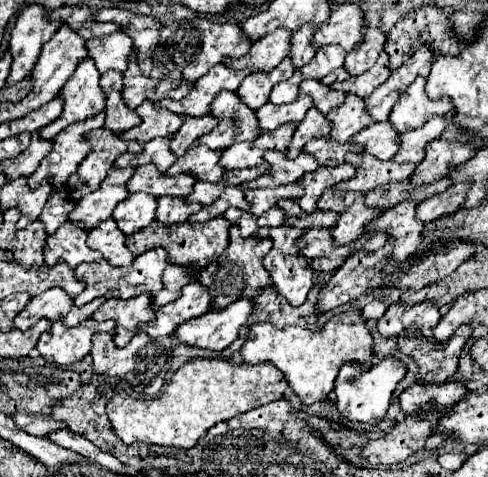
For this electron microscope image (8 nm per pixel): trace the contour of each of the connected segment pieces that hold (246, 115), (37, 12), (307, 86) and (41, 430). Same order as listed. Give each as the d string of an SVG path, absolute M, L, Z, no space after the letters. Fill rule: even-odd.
M220 91L208 113L218 119L218 125L210 133L198 137L198 143L208 145L210 149L226 149L232 143L254 141L260 133L254 111L250 111L236 93Z
M28 5L18 15L8 47L12 53L12 69L6 85L16 85L32 73L42 45L58 31L58 27L60 23L46 21L46 9L40 5Z
M304 81L300 83L300 95L312 97L312 107L316 107L320 113L328 115L332 109L340 107L344 103L344 93L334 91L332 87L322 85L320 81Z
M16 413L12 415L12 421L18 425L18 429L24 429L26 433L32 433L32 435L44 435L44 437L64 427L60 425L60 421L52 421L42 415L28 415L28 413Z

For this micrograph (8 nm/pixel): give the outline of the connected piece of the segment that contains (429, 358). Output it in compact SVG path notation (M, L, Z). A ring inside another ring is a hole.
M408 329L398 337L398 349L416 361L416 365L418 365L418 383L422 383L422 385L426 385L426 383L444 383L458 369L458 357L460 357L460 351L464 347L462 341L464 339L456 335L456 339L446 341L444 345L440 345L432 339L424 339L418 329Z

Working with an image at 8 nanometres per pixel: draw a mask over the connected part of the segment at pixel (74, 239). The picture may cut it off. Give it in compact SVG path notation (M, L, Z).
M70 221L60 225L60 229L46 239L46 265L52 267L56 263L66 263L70 269L74 269L80 263L100 261L100 253L86 245L86 237L86 231Z

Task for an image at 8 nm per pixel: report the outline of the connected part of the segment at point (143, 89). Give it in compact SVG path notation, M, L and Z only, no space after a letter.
M130 53L122 89L124 89L124 93L122 93L124 105L128 105L128 109L134 111L146 99L148 101L182 99L188 93L188 89L192 89L192 83L172 85L170 81L152 81L150 77L140 75L140 69L136 65L136 53Z

